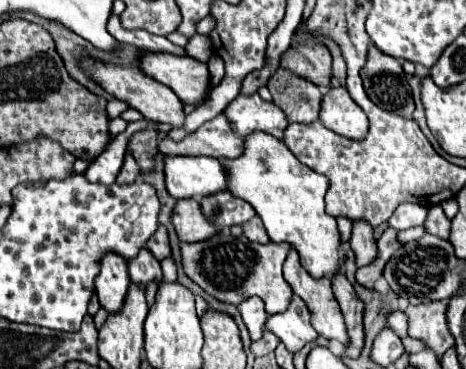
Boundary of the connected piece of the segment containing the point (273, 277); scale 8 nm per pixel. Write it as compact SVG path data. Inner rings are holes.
M227 230L203 242L181 244L183 266L187 276L195 280L207 294L233 304L239 304L249 296L259 296L265 300L267 314L285 312L293 298L293 290L283 278L283 262L289 250L291 246L287 242L257 244L249 242L245 236L235 238Z

